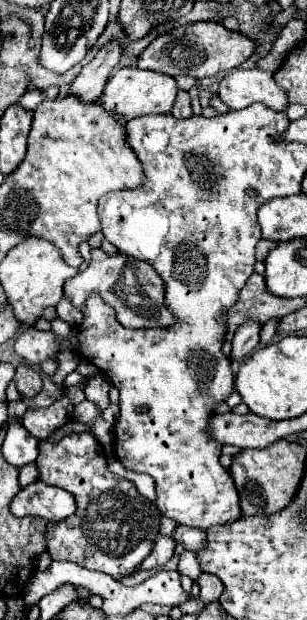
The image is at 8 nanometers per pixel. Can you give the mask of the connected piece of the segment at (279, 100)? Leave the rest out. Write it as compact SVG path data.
M233 69L227 77L221 79L217 95L231 109L243 109L253 103L263 103L275 111L283 111L289 103L283 89L273 81L273 75L267 71L261 71L261 69Z

